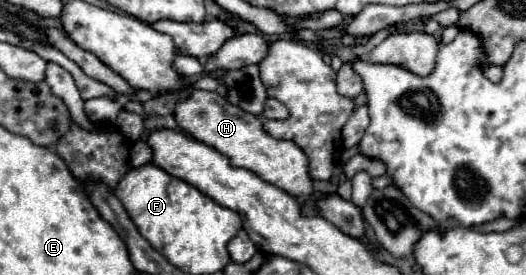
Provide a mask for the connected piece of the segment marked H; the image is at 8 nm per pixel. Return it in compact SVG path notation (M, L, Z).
M193 89L189 101L177 103L175 119L179 127L187 129L197 141L217 149L221 155L227 155L227 159L231 159L235 167L247 167L249 171L255 171L255 175L259 175L261 179L267 179L267 183L283 187L283 191L295 195L301 205L307 203L307 199L315 193L313 179L307 171L307 155L303 155L303 151L291 141L271 139L271 135L263 131L263 123L257 115L251 115L241 107L227 103L227 99L219 93Z

